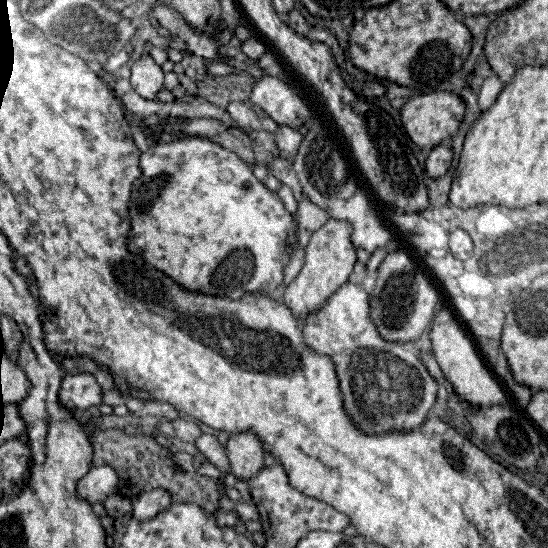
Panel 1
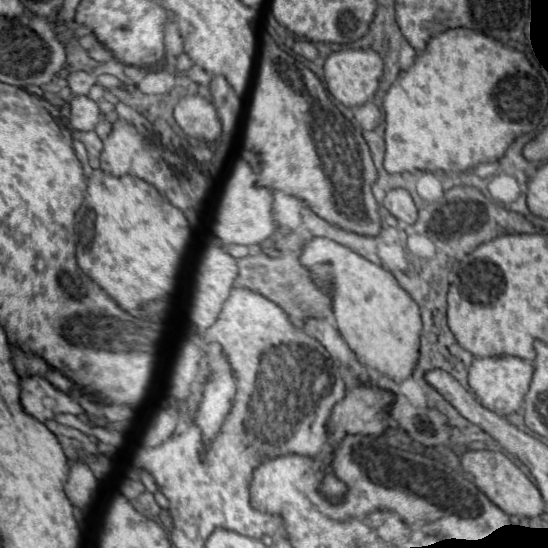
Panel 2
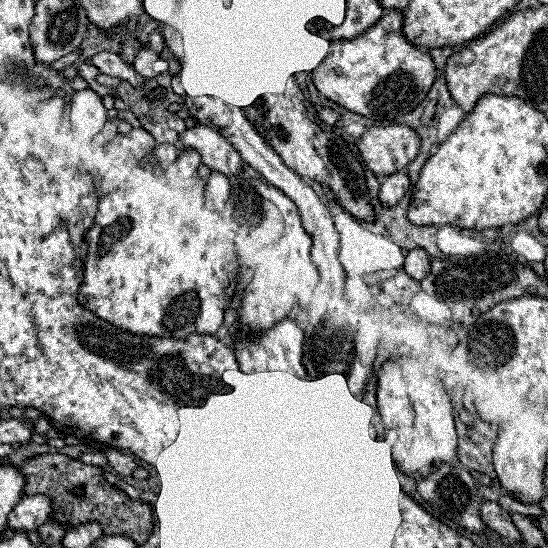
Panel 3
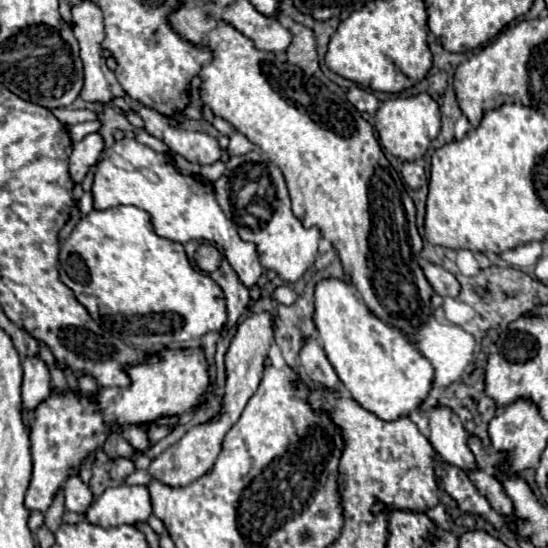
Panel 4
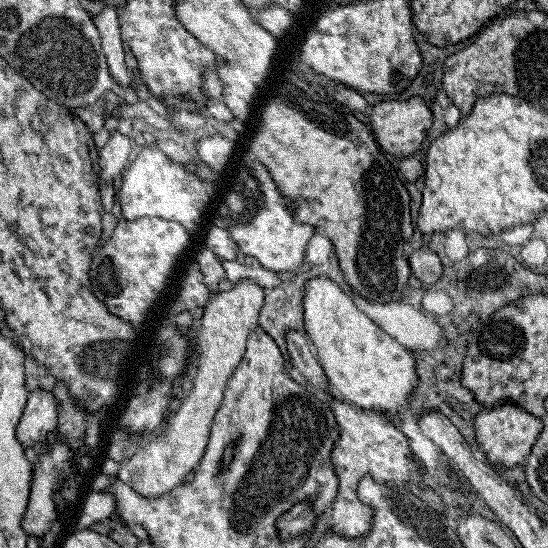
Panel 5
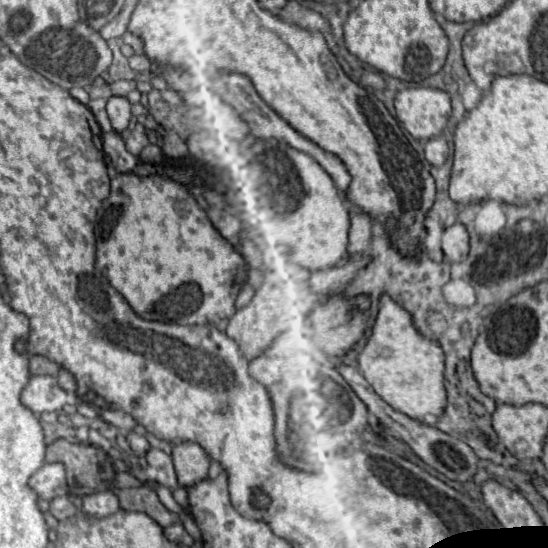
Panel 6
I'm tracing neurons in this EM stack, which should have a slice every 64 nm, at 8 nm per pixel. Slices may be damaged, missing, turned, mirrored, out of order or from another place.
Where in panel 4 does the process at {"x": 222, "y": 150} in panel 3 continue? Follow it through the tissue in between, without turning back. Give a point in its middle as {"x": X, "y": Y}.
{"x": 196, "y": 147}

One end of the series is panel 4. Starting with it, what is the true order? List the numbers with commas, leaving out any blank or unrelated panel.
4, 5, 2, 6, 1, 3

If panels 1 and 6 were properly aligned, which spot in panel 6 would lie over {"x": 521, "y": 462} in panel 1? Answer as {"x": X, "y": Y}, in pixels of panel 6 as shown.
{"x": 458, "y": 480}

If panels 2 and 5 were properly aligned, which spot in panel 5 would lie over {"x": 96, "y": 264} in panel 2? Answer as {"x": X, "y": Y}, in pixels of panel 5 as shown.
{"x": 122, "y": 297}

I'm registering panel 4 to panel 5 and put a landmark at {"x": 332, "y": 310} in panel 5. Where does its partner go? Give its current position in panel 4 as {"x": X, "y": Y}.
{"x": 354, "y": 324}

